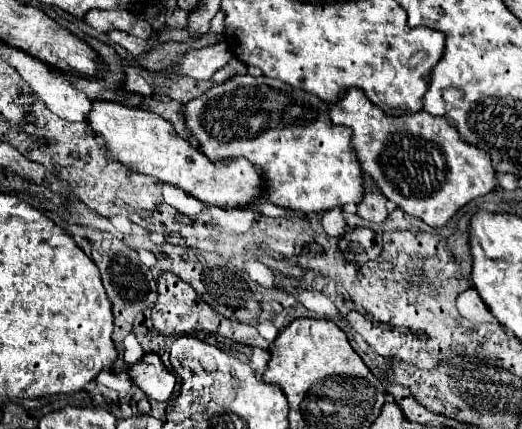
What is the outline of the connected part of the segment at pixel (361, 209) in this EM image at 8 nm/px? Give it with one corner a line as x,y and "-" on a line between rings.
364,175
364,199
358,203
358,215
372,223
382,223
388,215
386,197
378,191
376,183
368,175

